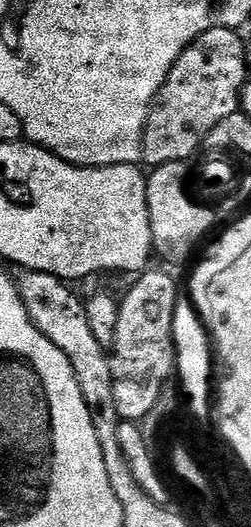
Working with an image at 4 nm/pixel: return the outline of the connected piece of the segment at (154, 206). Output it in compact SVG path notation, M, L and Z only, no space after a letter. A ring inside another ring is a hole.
M170 162L156 166L147 178L147 203L151 221L151 245L156 255L160 254L167 262L183 262L198 244L199 238L207 234L207 229L217 219L206 205L198 206L187 195L187 169L182 162Z

